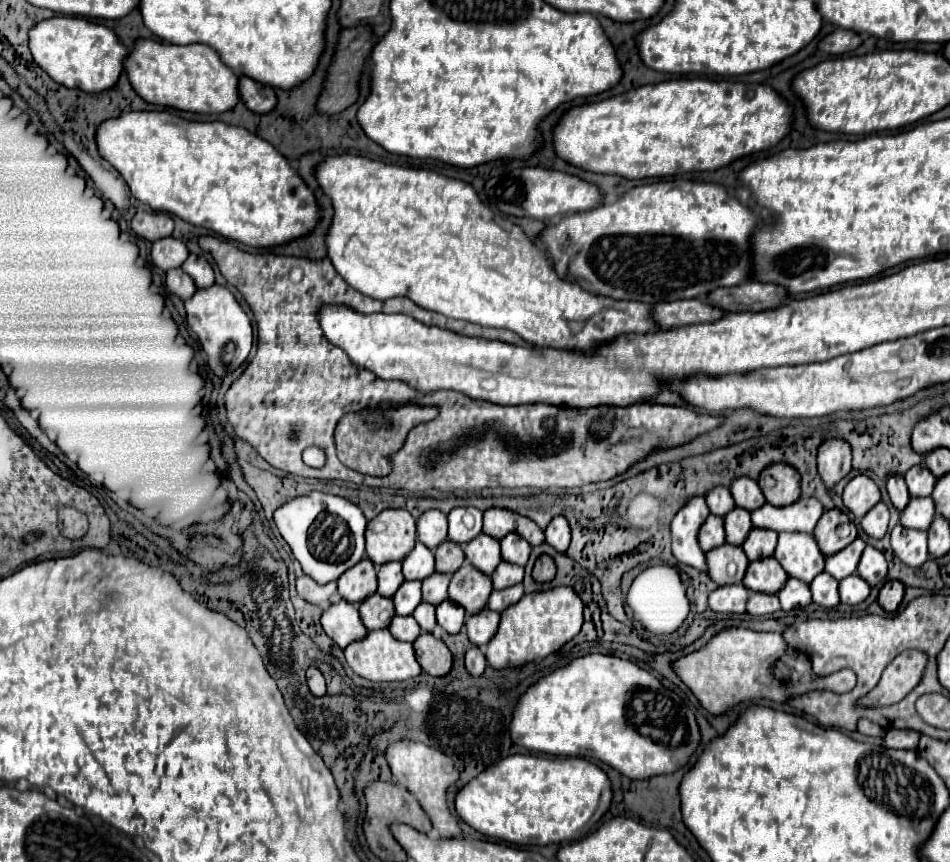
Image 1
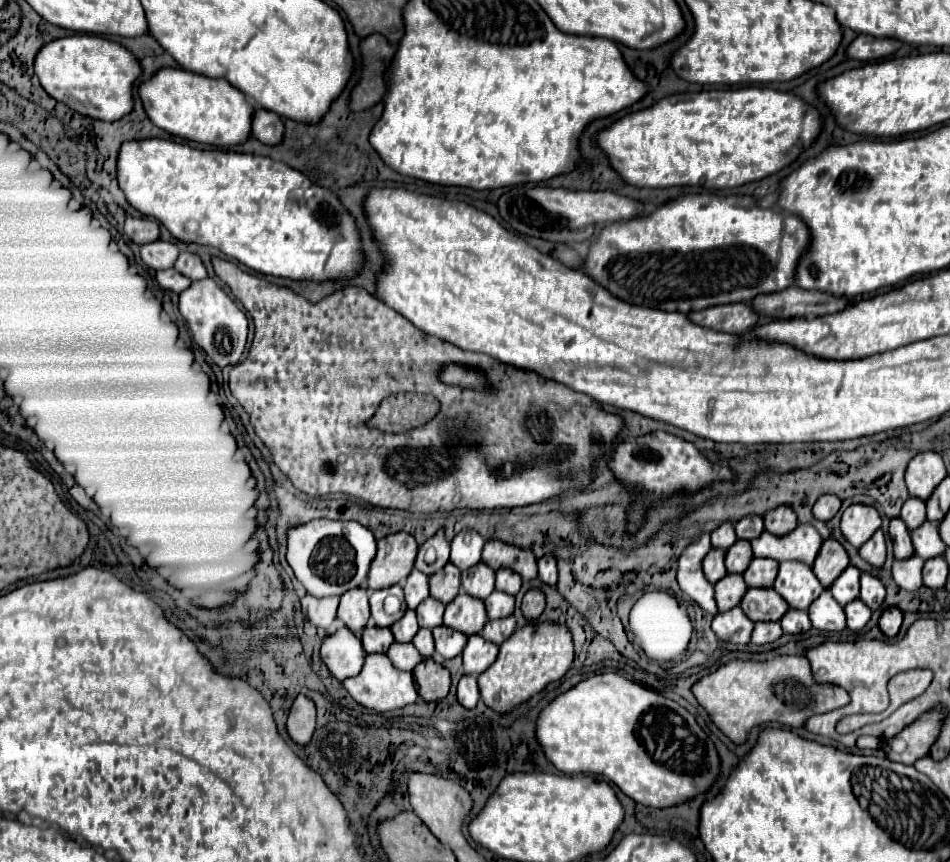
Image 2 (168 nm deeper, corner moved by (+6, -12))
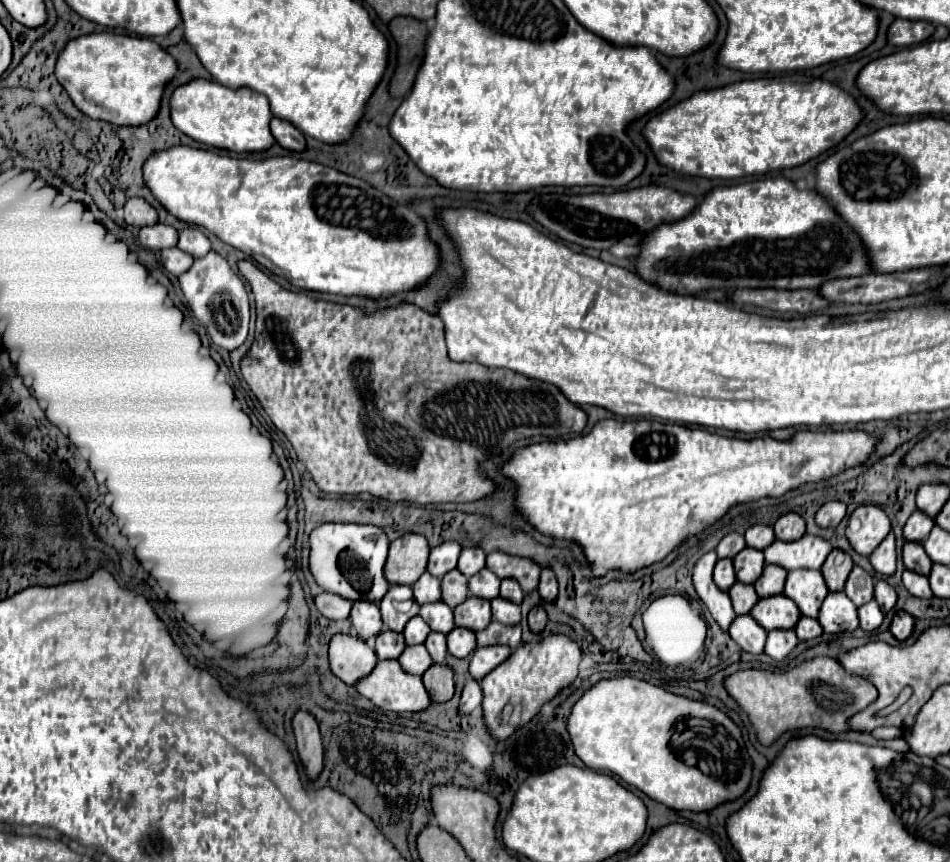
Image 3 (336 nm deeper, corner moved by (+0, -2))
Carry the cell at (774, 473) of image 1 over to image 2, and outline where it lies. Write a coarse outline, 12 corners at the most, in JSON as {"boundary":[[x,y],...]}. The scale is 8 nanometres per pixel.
{"boundary":[[789,507],[765,515],[765,531],[777,537],[797,527]]}

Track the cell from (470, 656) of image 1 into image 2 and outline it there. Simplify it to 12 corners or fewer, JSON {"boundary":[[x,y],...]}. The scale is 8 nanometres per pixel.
{"boundary":[[463,675],[457,685],[457,701],[473,709],[479,701],[477,679]]}

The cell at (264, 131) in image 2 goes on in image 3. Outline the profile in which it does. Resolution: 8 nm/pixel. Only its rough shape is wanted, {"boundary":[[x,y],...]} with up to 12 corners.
{"boundary":[[271,119],[275,141],[291,151],[305,149],[305,137],[285,119]]}

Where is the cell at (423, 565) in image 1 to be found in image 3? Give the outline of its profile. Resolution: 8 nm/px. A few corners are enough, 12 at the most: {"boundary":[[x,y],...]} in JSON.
{"boundary":[[429,571],[413,583],[415,601],[441,599],[441,583]]}

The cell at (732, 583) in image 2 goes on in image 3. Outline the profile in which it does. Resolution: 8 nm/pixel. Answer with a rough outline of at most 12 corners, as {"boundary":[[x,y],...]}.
{"boundary":[[735,581],[729,589],[737,615],[749,613],[759,595],[749,583]]}

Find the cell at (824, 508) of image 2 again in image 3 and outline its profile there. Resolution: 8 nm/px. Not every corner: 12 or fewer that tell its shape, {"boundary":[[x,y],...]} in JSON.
{"boundary":[[827,501],[815,515],[821,527],[837,527],[847,505]]}

